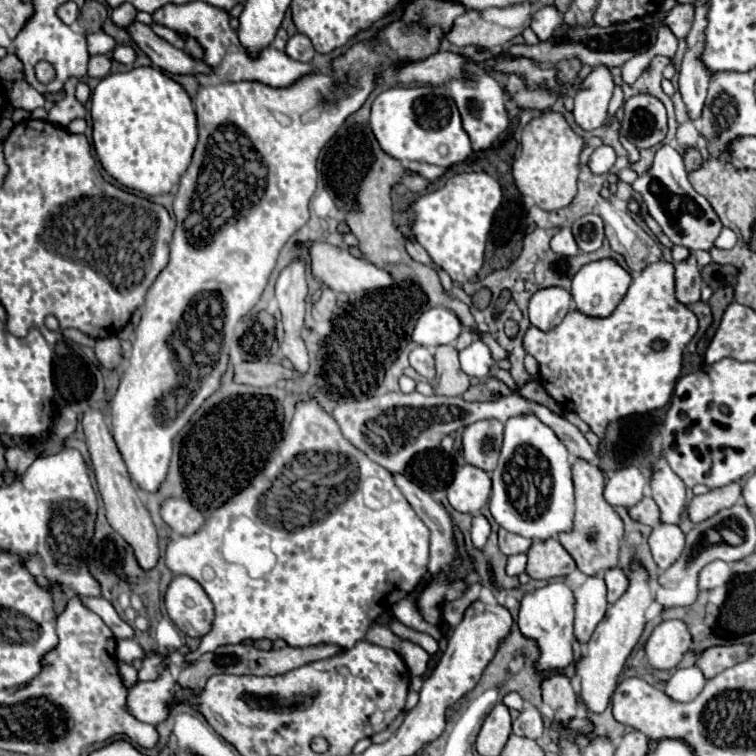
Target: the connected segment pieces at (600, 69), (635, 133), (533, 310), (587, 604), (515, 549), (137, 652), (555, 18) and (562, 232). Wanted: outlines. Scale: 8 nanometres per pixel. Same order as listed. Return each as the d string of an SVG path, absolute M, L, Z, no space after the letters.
M596 65L590 75L580 81L574 93L574 119L576 123L590 131L604 123L608 115L608 103L614 89L614 77L608 65Z
M650 95L630 97L624 103L622 131L638 149L648 149L662 143L668 131L664 105Z
M540 289L532 295L528 305L530 325L540 331L556 327L572 309L572 295L566 289Z
M588 577L586 583L574 591L576 595L576 619L574 637L578 643L588 643L596 625L602 621L608 603L604 597L604 579Z
M506 529L498 531L498 547L504 555L516 555L516 553L526 553L530 549L532 541L528 541L526 537L508 533Z
M134 639L132 641L118 641L118 647L116 647L116 659L118 661L132 665L136 659L144 659L146 655L148 655L148 651L144 651Z
M542 7L532 17L532 31L538 35L540 41L546 41L554 35L554 31L562 25L560 13L554 7Z
M568 227L558 229L558 233L550 241L550 249L558 255L576 255L578 249L576 249L576 241L572 237L572 231Z

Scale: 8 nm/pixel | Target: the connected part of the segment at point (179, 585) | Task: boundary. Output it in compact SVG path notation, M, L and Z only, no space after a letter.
M174 577L166 591L166 609L176 627L190 637L204 637L212 629L214 605L190 577Z

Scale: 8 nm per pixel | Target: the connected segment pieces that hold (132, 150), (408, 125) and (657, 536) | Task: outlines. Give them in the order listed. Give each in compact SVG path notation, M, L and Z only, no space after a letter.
M136 67L104 77L92 91L92 141L104 171L120 185L144 195L170 193L196 147L196 113L188 93L154 67Z
M394 87L382 91L372 103L370 127L380 147L398 161L422 161L450 167L464 161L470 153L470 141L460 125L460 113L448 87Z
M658 525L650 535L650 549L660 569L668 569L684 549L684 533L678 525Z

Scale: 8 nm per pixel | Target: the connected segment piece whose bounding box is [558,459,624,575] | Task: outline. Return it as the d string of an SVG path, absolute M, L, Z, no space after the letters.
M578 459L572 467L574 489L576 489L576 529L572 533L560 533L558 541L572 555L576 567L584 575L602 575L608 569L618 567L618 549L624 537L622 519L614 513L614 509L604 501L604 477L596 465Z

